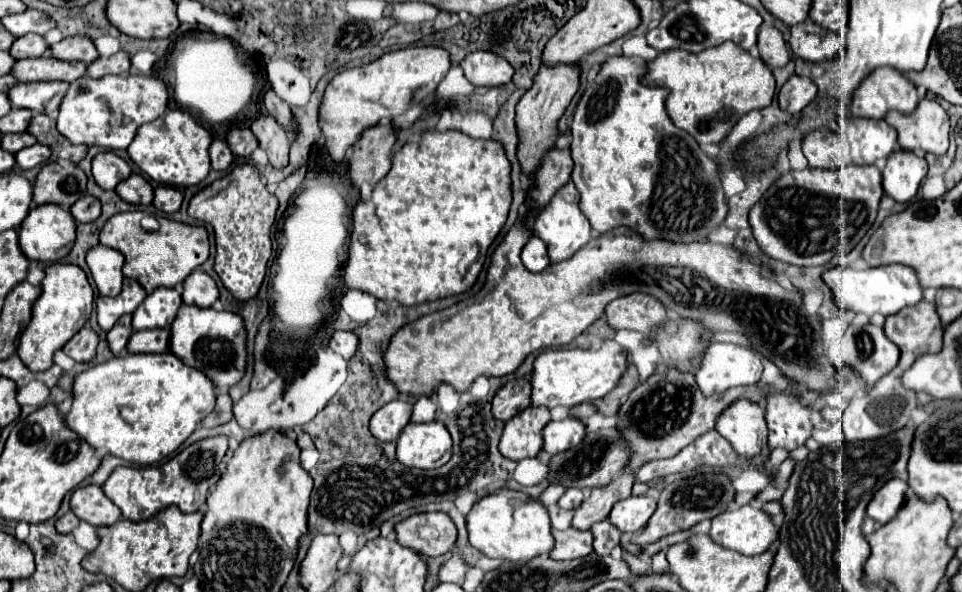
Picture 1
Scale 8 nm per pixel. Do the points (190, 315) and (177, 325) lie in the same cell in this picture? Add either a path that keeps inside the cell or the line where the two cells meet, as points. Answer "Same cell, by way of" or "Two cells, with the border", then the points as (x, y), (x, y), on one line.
Same cell, by way of (184, 322)

